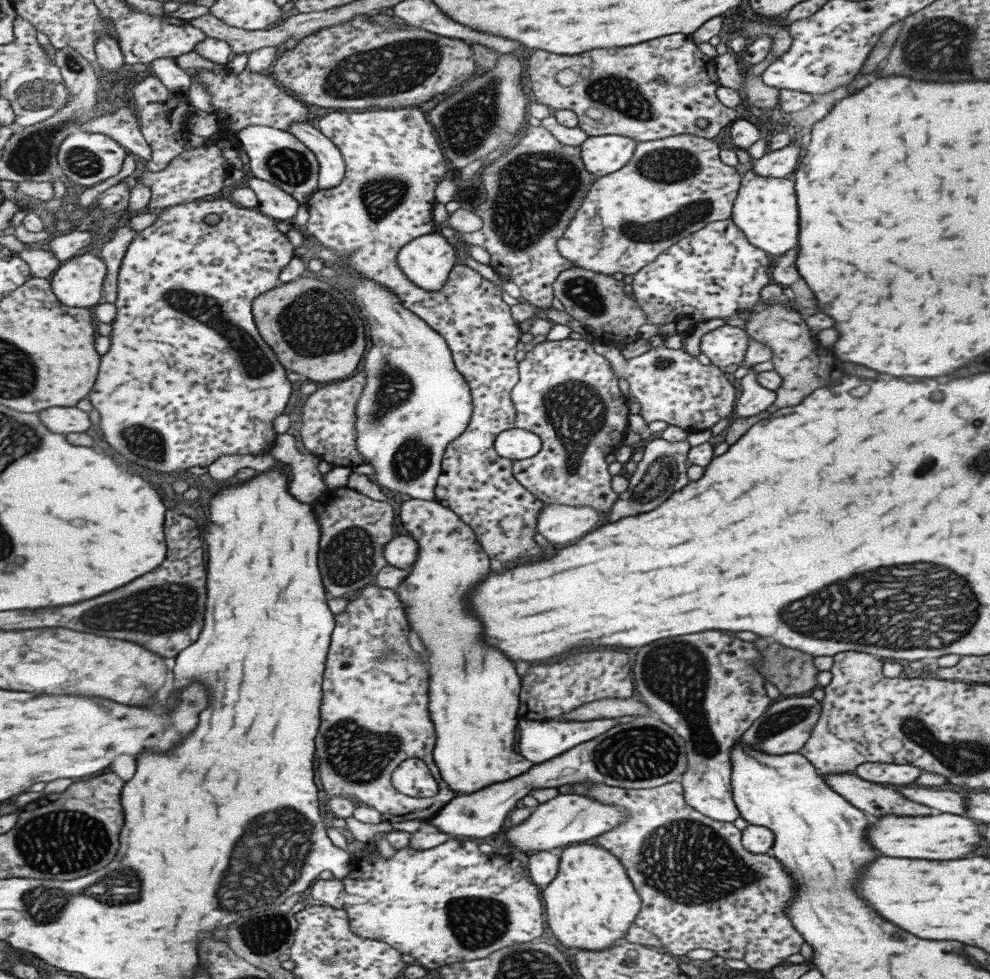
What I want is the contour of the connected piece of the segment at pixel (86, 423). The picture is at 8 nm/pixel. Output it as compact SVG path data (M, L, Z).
M49 408L39 414L41 418L45 418L49 430L57 434L87 432L91 428L89 414L79 408Z

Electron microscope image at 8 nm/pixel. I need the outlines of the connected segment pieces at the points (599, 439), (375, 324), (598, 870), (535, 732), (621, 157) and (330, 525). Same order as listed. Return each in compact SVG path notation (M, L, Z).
M584 338L571 340L541 341L539 346L520 354L520 381L510 390L509 398L515 403L515 428L536 434L541 448L532 457L514 461L512 474L517 474L517 482L541 499L543 504L566 504L567 506L591 506L599 515L609 514L616 492L611 490L612 476L607 473L604 456L611 456L626 434L629 402L617 388L617 378L606 358L595 354L592 344Z
M359 277L359 282L353 288L355 302L359 304L362 314L369 320L371 326L371 346L369 347L369 354L365 355L365 370L366 372L367 388L361 395L360 401L357 405L357 442L359 443L360 453L364 455L365 462L374 468L375 482L383 489L391 493L408 494L411 499L421 500L436 500L436 486L442 473L442 462L444 454L448 450L448 446L459 438L468 428L472 421L473 409L475 409L475 402L472 399L472 388L469 385L468 379L457 370L455 358L451 347L448 345L448 339L444 337L439 331L429 326L420 315L415 314L412 310L400 301L395 291L389 290L388 286L383 286L380 282L368 280L368 278Z
M573 843L571 845L566 845L559 852L559 866L556 872L556 875L549 881L546 888L541 890L541 900L543 900L545 920L547 922L547 928L551 930L553 936L561 943L564 947L567 948L577 948L581 950L592 950L600 951L607 949L615 944L623 941L625 931L629 928L629 925L633 924L633 919L641 906L641 901L639 895L636 893L636 890L633 888L631 881L627 876L625 876L625 869L622 868L619 860L615 858L610 852L607 852L605 849L602 849L600 845L595 847L592 844L587 843Z
M615 718L596 719L591 721L533 721L520 720L518 728L520 728L520 741L518 744L519 753L524 755L533 764L545 762L581 742L590 741L592 738L606 733L608 729L613 728L618 722Z
M605 134L588 136L579 145L580 159L586 172L605 177L620 170L631 158L635 141L624 135Z
M349 486L327 489L313 505L323 530L320 571L328 588L328 598L341 598L351 590L375 585L377 573L389 565L384 550L395 538L393 506L387 501L372 500Z

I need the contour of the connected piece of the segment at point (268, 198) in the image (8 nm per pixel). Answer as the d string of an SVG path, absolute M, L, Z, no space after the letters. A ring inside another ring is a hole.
M250 177L248 187L257 193L260 202L257 210L276 221L285 220L292 223L293 216L301 208L302 204L292 194L286 190L281 190L281 187L275 183Z

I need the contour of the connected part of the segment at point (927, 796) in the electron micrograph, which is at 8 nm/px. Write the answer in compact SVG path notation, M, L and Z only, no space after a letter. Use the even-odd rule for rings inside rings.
M919 785L898 786L897 792L905 799L918 802L923 806L935 809L939 813L965 816L966 800L963 794L955 791L931 790Z

